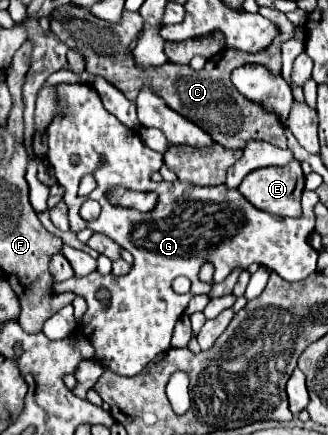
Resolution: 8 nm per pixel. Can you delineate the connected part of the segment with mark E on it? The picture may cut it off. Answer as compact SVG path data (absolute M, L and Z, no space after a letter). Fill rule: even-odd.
M294 159L292 163L284 165L284 167L266 167L266 169L258 169L248 173L238 191L256 207L262 209L266 213L272 215L280 215L280 217L300 217L302 209L300 209L300 197L304 191L304 173L300 169L300 163Z

